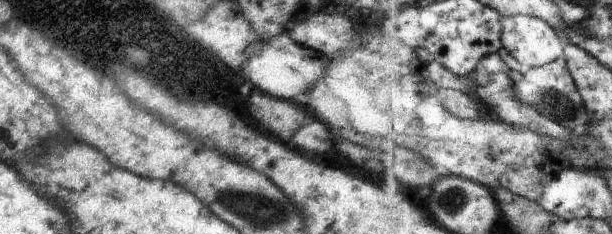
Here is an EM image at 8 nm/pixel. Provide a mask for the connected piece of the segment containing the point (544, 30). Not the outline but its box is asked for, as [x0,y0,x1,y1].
[503,16,565,67]

